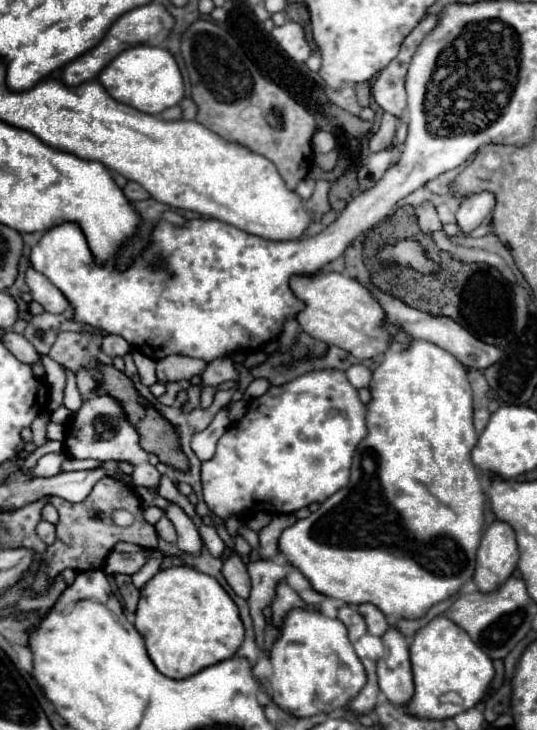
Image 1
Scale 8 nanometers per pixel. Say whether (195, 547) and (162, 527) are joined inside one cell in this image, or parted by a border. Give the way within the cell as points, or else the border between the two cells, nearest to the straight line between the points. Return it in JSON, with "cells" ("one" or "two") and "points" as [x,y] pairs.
{"cells":"two","points":[[164,515],[173,523],[173,526],[175,527],[177,535],[176,543]]}

